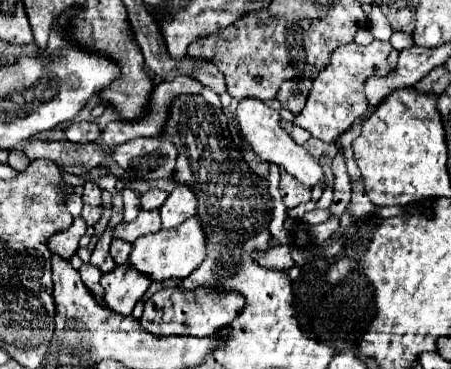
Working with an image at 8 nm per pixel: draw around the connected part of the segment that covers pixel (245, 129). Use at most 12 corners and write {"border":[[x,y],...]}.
{"border":[[259,99],[239,101],[239,129],[253,151],[303,185],[323,179],[321,165],[279,125]]}

